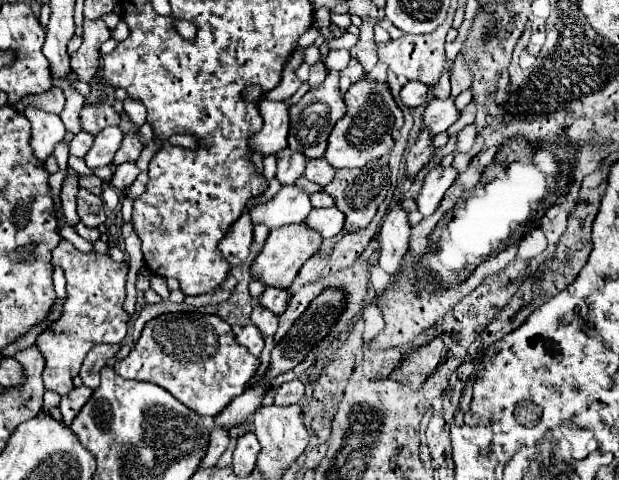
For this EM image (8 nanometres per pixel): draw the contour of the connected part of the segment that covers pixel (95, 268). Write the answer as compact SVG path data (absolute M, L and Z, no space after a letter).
M66 240L52 250L52 264L64 270L68 296L62 306L62 316L36 338L36 348L46 360L42 372L44 386L60 396L66 396L74 388L72 378L78 376L82 360L90 348L102 342L116 344L126 336L130 316L124 312L122 304L126 298L128 266L124 262L114 262L110 254L80 252Z

